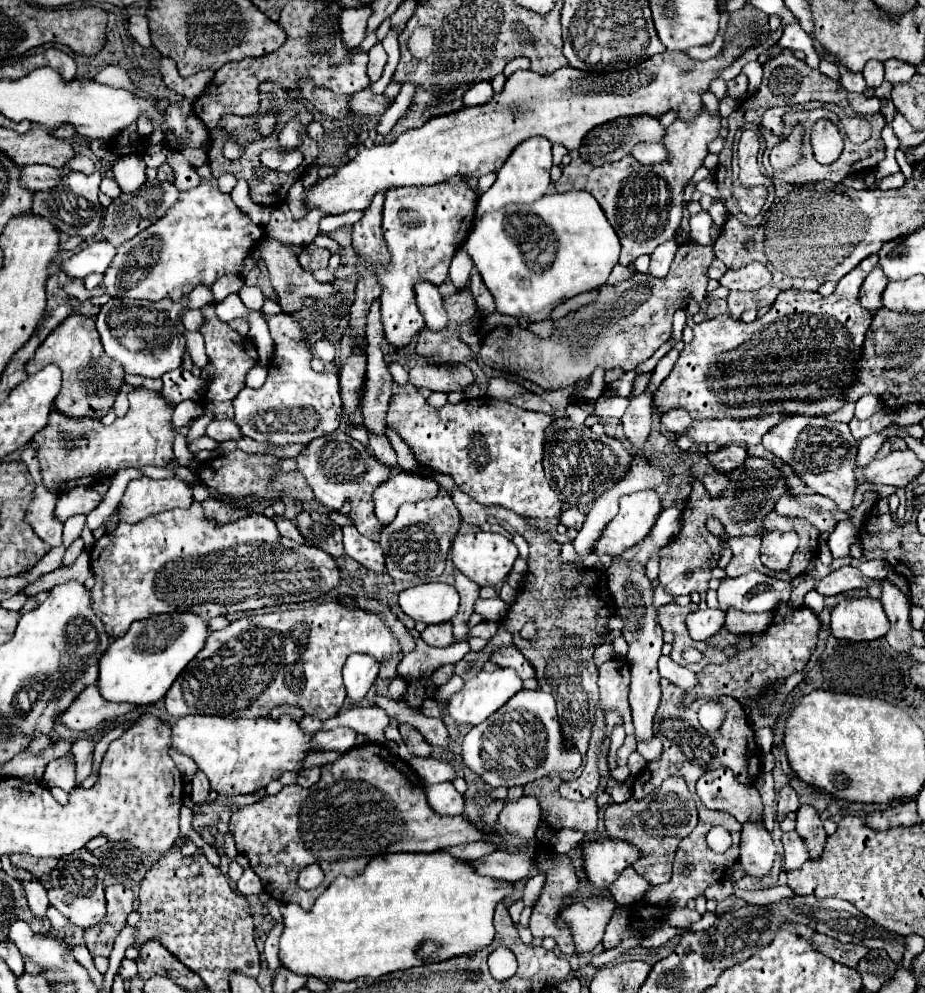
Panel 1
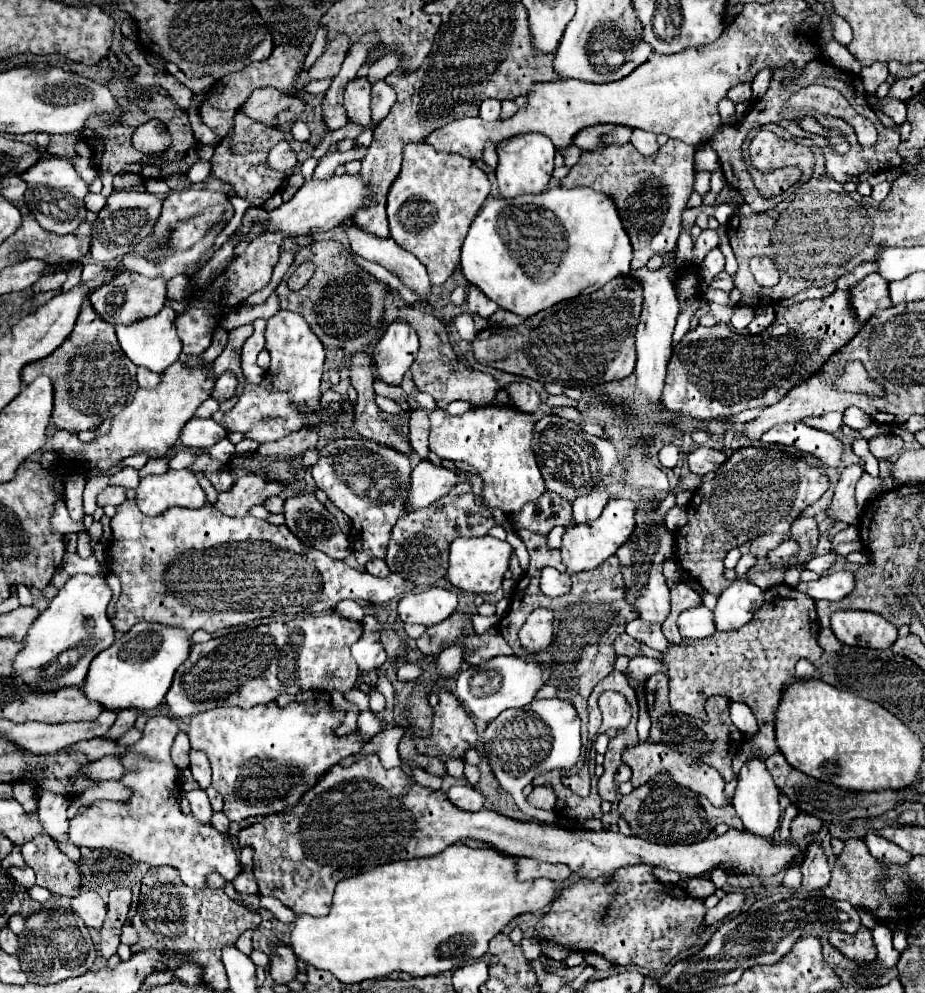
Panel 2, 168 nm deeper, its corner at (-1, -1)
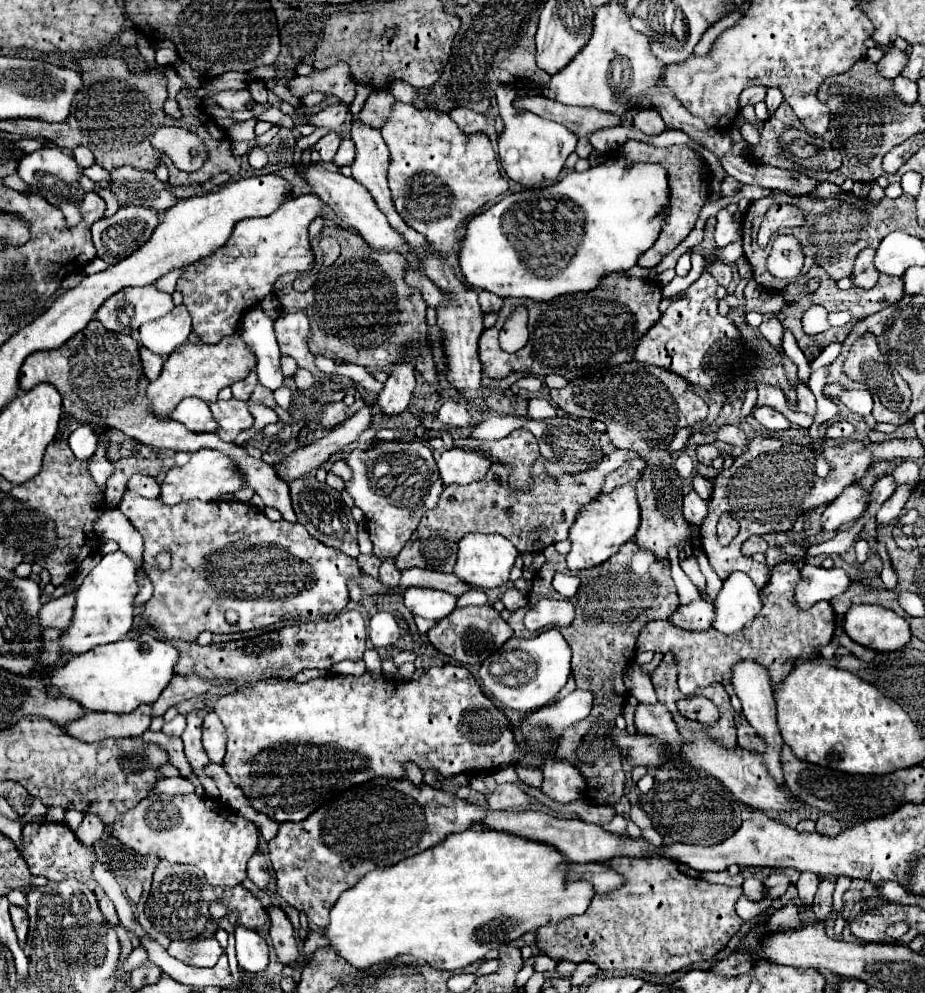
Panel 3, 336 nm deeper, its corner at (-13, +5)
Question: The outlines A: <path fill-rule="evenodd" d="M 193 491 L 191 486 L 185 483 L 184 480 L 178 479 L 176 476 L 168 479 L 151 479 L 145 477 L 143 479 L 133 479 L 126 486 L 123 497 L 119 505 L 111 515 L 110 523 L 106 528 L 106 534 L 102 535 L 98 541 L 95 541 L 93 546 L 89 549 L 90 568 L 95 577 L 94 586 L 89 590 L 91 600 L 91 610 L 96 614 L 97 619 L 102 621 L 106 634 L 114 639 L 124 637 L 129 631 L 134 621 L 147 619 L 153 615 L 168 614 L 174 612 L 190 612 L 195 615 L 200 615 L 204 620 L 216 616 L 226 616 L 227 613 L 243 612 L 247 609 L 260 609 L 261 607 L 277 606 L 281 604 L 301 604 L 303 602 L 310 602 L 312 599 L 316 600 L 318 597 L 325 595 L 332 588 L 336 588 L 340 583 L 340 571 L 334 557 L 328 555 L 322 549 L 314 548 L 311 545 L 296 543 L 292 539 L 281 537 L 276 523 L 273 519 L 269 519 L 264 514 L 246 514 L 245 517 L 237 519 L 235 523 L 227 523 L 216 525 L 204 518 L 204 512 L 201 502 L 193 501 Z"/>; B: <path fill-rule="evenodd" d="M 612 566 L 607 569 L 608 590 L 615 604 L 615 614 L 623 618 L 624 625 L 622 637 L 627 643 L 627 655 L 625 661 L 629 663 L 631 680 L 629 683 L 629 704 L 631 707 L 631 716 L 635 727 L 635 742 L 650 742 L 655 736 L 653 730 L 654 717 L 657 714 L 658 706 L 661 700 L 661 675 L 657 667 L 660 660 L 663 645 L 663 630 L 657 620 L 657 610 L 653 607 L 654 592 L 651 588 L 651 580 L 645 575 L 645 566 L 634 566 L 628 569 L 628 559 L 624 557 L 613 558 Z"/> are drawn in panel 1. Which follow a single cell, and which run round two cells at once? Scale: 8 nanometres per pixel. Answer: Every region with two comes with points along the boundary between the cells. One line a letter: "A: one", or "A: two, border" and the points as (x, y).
A: two, border (193, 501), (186, 508), (167, 508), (138, 522), (121, 521), (106, 534)
B: one

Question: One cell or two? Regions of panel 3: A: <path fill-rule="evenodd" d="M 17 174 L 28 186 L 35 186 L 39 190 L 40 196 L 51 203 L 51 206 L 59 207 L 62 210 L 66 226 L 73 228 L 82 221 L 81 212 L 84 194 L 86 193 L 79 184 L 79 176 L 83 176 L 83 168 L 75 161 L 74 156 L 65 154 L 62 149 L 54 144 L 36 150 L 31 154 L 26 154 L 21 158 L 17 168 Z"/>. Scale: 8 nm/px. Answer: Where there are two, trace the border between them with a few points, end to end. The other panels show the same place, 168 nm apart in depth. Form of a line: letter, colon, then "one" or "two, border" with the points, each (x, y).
A: one

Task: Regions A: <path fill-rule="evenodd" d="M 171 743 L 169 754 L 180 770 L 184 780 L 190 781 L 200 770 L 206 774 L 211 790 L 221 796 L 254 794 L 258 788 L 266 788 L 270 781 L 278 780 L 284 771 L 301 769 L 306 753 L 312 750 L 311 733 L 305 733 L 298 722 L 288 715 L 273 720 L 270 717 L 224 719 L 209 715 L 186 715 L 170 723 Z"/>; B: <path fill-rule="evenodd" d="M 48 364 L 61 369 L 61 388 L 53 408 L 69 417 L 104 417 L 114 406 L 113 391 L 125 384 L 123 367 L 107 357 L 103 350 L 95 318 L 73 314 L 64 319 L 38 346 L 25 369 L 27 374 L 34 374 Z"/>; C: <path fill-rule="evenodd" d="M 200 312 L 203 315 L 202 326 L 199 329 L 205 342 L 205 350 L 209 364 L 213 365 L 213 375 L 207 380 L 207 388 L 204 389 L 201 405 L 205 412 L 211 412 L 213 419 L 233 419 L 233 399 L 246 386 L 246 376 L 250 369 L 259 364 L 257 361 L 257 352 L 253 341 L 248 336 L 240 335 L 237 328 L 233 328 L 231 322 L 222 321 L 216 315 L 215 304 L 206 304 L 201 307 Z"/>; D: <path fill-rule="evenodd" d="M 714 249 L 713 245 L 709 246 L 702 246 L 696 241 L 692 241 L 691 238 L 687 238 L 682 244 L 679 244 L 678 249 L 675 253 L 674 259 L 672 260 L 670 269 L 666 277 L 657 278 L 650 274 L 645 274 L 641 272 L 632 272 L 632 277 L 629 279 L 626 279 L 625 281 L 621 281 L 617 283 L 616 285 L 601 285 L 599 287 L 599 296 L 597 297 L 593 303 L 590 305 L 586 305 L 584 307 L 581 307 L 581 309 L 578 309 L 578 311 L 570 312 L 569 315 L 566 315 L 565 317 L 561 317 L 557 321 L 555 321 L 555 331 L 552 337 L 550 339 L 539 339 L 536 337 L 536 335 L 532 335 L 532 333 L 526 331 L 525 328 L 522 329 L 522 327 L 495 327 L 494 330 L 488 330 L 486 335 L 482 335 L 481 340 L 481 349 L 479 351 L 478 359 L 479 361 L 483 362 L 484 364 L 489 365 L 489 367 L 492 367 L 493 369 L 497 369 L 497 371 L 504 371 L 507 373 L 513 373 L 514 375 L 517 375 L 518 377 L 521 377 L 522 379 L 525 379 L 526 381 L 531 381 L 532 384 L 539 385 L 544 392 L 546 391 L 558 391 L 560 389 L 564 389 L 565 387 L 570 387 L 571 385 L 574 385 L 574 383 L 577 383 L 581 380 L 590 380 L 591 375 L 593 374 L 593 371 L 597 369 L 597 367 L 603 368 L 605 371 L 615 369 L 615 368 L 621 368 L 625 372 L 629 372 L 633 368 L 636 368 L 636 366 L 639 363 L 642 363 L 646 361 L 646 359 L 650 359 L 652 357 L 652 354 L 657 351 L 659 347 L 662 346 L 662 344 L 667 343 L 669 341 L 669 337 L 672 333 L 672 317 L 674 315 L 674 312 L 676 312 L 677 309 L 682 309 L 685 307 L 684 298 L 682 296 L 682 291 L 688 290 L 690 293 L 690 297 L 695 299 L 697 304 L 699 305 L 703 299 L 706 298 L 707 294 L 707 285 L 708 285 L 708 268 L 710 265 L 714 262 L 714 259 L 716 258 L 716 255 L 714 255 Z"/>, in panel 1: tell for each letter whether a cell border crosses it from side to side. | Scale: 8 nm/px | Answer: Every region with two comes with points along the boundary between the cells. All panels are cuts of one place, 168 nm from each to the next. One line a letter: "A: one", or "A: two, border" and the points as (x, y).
A: two, border (169, 750), (174, 749), (185, 754), (199, 769)
B: one
C: one
D: one

